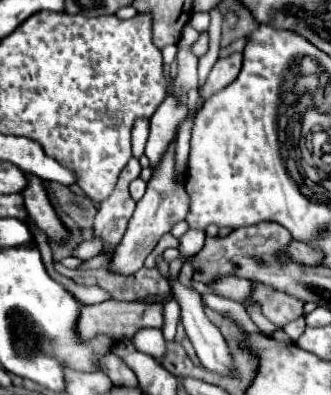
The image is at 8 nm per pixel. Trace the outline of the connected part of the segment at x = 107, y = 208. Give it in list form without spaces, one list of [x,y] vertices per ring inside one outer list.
[[[132,157],[128,161],[128,165],[122,169],[120,179],[116,183],[116,189],[112,191],[112,195],[108,199],[102,201],[100,211],[94,217],[94,237],[102,239],[102,253],[100,255],[110,255],[114,253],[118,241],[124,237],[128,219],[134,211],[134,201],[130,199],[128,193],[128,185],[132,179],[136,179],[140,175],[140,163],[136,157]]]

